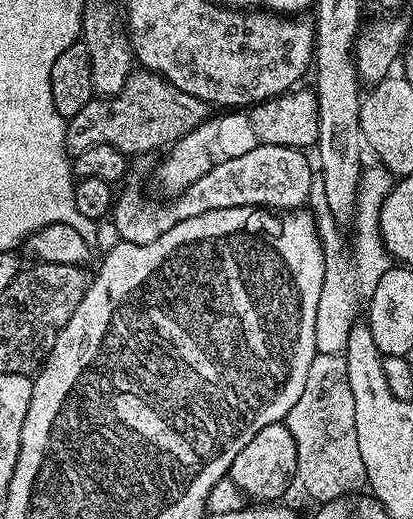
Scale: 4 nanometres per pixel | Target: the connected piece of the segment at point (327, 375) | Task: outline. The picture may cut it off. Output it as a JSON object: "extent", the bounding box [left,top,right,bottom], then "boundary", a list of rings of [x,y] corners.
{"extent":[284,355,367,503],"boundary":[[[314,355],[300,400],[292,406],[284,421],[296,442],[296,480],[317,503],[332,502],[357,493],[356,490],[367,485],[366,469],[360,457],[356,433],[355,400],[345,355]]]}

